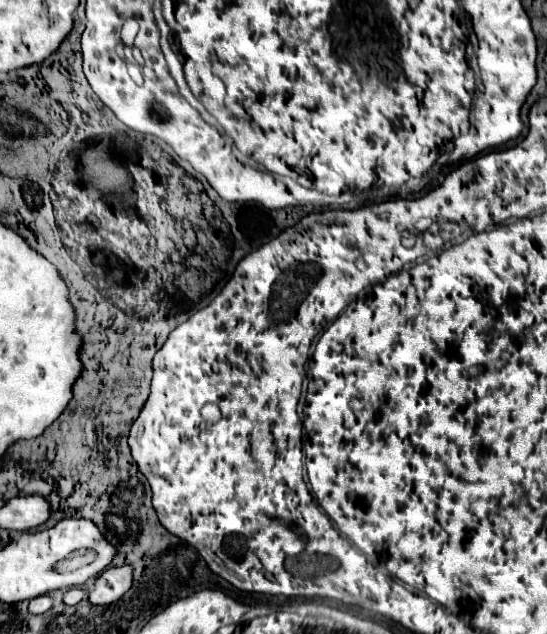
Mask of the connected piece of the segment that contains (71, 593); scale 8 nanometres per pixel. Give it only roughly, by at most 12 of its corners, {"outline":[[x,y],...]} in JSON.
{"outline":[[70,588],[64,592],[62,602],[74,606],[86,600],[86,590]]}

